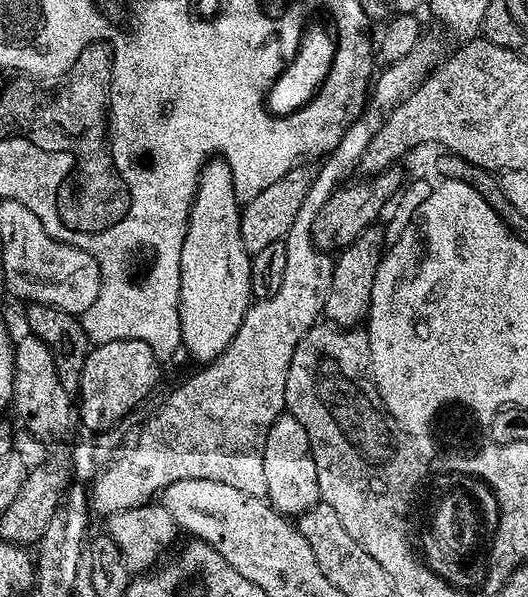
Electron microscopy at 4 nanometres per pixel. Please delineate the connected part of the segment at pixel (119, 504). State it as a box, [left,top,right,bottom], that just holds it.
[90,35,445,519]

